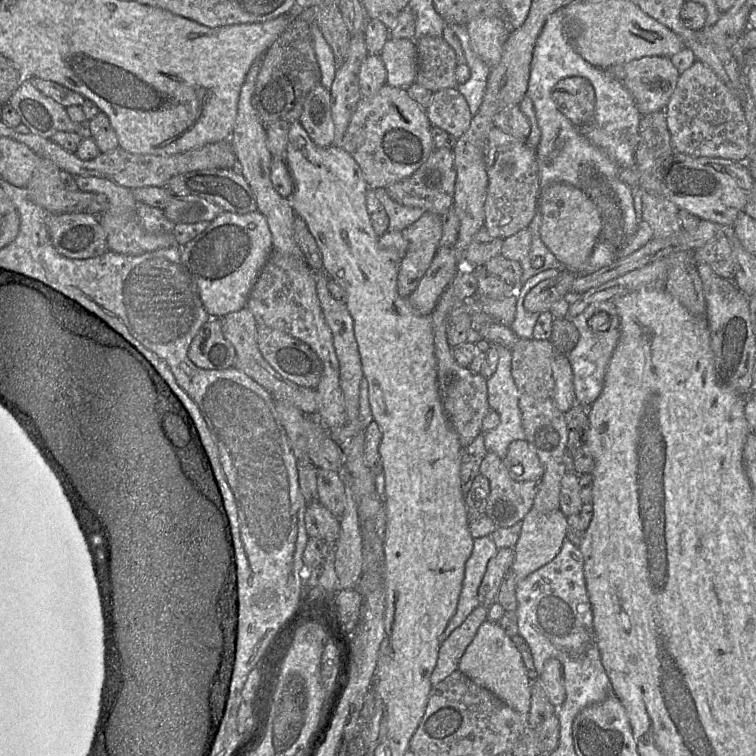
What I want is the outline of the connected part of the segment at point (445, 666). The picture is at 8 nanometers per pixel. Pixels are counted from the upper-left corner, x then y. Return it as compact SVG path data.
M477 606L465 621L441 643L437 662L431 674L432 686L447 678L458 669L466 648L474 639L481 624L487 620L487 606Z

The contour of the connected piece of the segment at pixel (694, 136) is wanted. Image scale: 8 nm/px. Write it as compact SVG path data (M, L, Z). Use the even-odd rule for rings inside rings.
M700 60L679 75L664 112L673 151L694 157L746 162L748 123L741 102L715 72Z

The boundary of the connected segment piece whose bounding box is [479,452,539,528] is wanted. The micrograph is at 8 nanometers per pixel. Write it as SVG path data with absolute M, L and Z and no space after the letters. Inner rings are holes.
M487 452L480 465L480 473L488 478L490 492L484 514L497 527L509 527L521 521L532 508L539 480L512 479L503 459Z

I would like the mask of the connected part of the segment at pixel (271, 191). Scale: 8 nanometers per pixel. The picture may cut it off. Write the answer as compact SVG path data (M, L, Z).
M264 55L256 59L247 72L245 81L240 90L237 117L229 141L233 146L238 160L238 170L252 189L257 203L257 210L266 217L272 235L272 244L274 250L302 258L303 254L293 237L293 222L295 219L295 212L289 199L279 195L272 185L270 179L270 170L273 157L267 147L267 136L264 126L256 108L253 105L253 94L256 79L262 66L263 57Z

